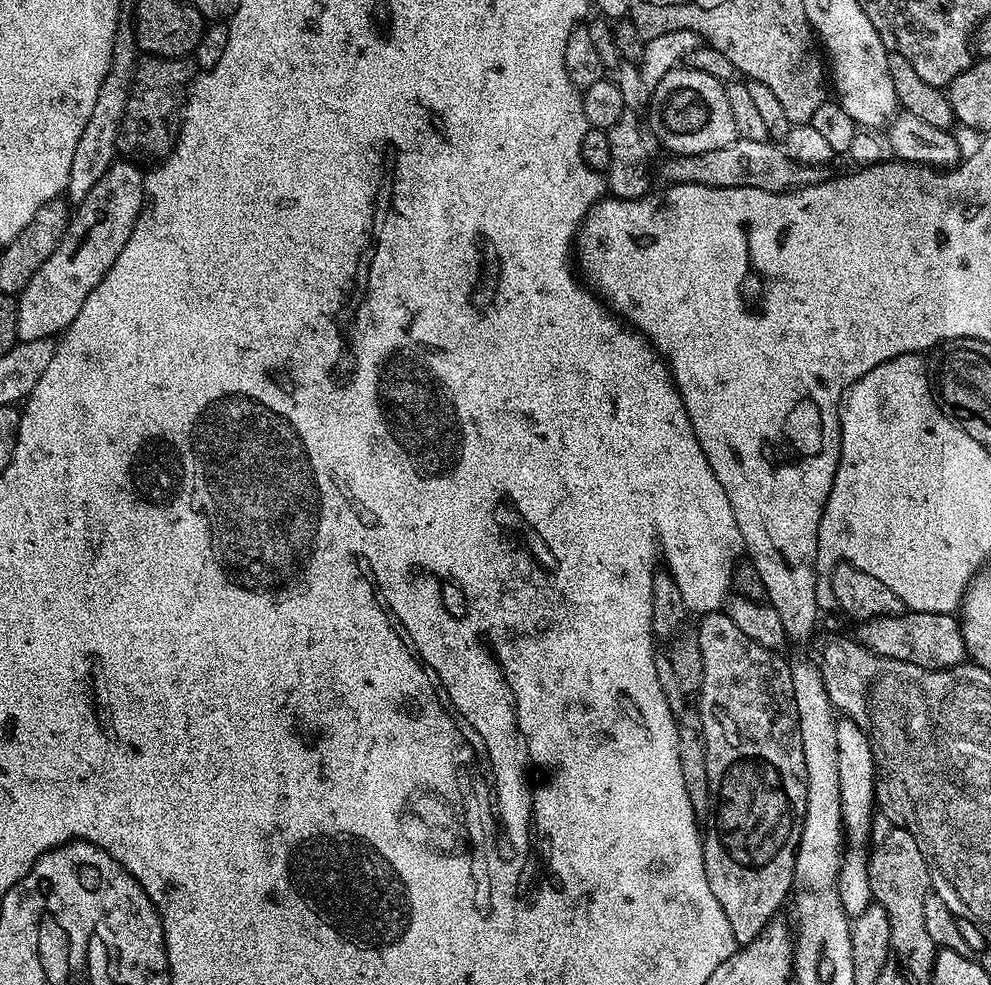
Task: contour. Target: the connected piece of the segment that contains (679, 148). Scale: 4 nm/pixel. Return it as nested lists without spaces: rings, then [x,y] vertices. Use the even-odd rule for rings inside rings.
[[[681,66],[670,70],[662,82],[658,82],[658,90],[650,92],[660,92],[658,94],[658,110],[646,110],[646,124],[652,127],[652,132],[656,135],[656,140],[664,148],[669,148],[669,153],[678,156],[689,156],[690,154],[702,154],[706,150],[718,150],[718,146],[730,146],[738,137],[734,126],[734,114],[730,114],[730,102],[726,102],[724,93],[725,85],[718,78],[710,78],[710,74],[702,74],[702,70],[694,70],[687,66]],[[680,92],[686,96],[694,96],[694,92],[700,92],[700,102],[686,102],[684,108],[690,116],[688,124],[696,128],[690,136],[678,136],[680,128]]]

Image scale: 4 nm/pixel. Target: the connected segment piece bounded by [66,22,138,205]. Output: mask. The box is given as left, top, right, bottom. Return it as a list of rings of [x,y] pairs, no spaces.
[[[128,22],[121,23],[116,29],[114,46],[112,47],[112,65],[98,90],[98,98],[94,101],[94,110],[86,127],[82,129],[82,138],[78,138],[78,146],[74,149],[74,159],[70,162],[70,174],[66,196],[73,205],[81,204],[94,190],[94,186],[106,174],[118,156],[116,139],[120,133],[120,123],[126,114],[126,102],[132,93],[132,79],[136,76],[138,63],[138,49],[136,46],[136,33],[133,25]]]

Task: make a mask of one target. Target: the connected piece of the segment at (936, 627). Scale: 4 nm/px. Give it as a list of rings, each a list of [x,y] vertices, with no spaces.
[[[905,611],[898,616],[876,616],[859,625],[858,639],[874,654],[905,660],[926,670],[942,670],[965,663],[961,621],[950,612]]]

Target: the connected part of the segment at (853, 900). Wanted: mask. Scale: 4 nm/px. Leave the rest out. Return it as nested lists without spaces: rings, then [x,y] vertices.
[[[847,718],[837,719],[838,730],[838,782],[840,783],[840,805],[842,806],[843,829],[849,847],[843,853],[840,861],[840,897],[842,906],[853,917],[862,914],[868,904],[873,903],[874,897],[868,881],[868,857],[865,849],[860,849],[864,843],[867,845],[868,831],[872,828],[872,803],[876,800],[876,780],[878,784],[878,769],[876,760],[870,750],[870,742],[853,720]]]

